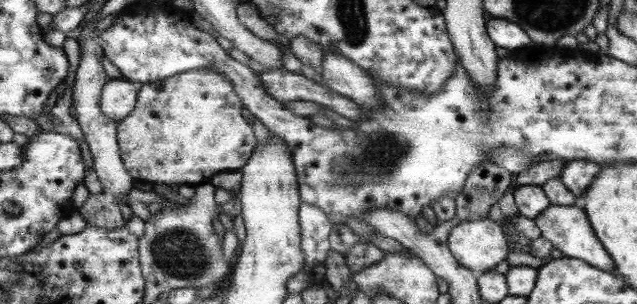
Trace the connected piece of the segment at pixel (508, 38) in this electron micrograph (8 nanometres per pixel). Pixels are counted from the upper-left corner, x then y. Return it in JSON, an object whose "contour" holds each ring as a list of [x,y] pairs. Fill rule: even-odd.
{"contour":[[[494,17],[487,22],[487,32],[490,34],[496,47],[509,51],[518,51],[532,46],[531,36],[516,22],[507,18]]]}

